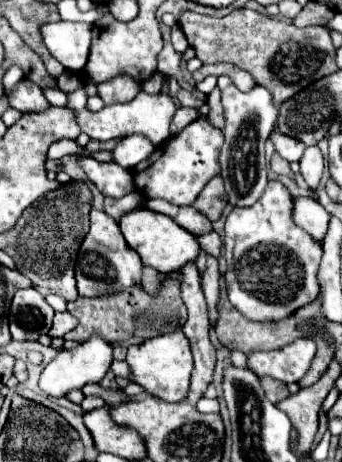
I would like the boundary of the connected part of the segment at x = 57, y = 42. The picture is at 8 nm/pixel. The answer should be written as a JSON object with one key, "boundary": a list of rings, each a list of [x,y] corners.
{"boundary":[[[56,22],[44,24],[42,36],[50,54],[72,72],[78,72],[86,66],[88,48],[90,48],[92,24],[86,22]]]}

